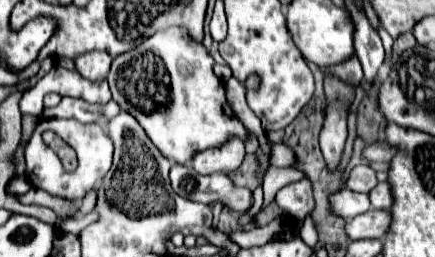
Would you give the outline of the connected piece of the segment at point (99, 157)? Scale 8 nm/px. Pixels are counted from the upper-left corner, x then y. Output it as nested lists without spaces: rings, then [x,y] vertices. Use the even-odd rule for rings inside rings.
[[[44,119],[38,123],[30,143],[26,145],[26,179],[38,189],[44,189],[52,195],[60,195],[72,201],[80,201],[88,191],[92,191],[94,185],[106,175],[110,165],[112,165],[112,143],[110,137],[104,133],[104,129],[96,123],[84,125],[74,119]],[[44,131],[54,131],[70,147],[74,147],[78,155],[78,169],[74,173],[66,173],[56,153],[50,151],[50,147],[42,141]]]

